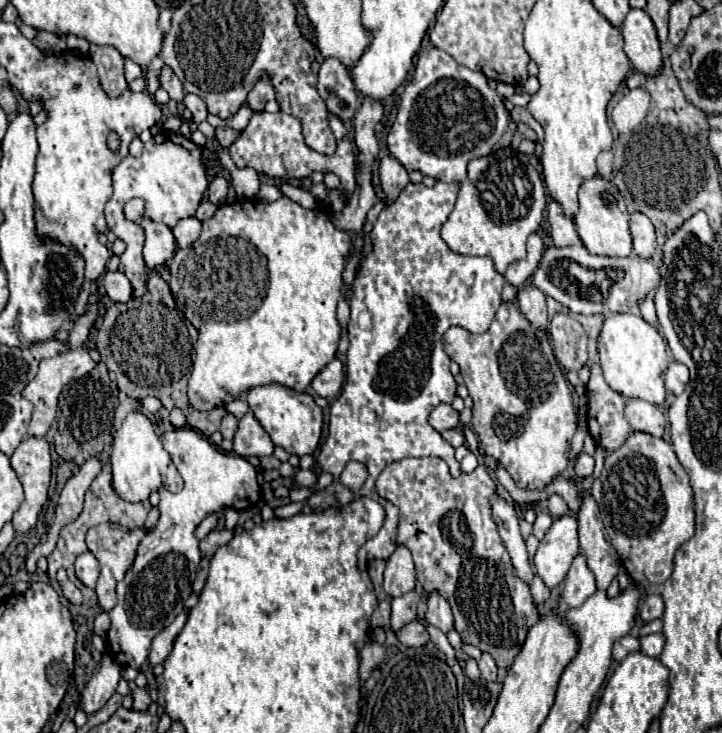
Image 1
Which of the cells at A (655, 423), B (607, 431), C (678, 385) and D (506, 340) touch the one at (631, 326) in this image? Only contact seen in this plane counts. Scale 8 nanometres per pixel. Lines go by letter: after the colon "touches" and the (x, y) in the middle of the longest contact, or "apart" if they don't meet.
A: touches (645, 400)
B: touches (609, 384)
C: touches (664, 378)
D: apart

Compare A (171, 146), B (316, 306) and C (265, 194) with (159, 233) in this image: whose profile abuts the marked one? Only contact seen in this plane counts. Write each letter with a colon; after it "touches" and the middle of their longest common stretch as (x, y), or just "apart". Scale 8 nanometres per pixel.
A: touches (142, 251)
B: touches (173, 256)
C: apart

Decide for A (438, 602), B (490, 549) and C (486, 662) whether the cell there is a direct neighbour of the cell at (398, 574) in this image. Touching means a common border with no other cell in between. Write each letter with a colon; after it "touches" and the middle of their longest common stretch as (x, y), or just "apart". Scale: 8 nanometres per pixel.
A: apart
B: touches (412, 561)
C: apart

